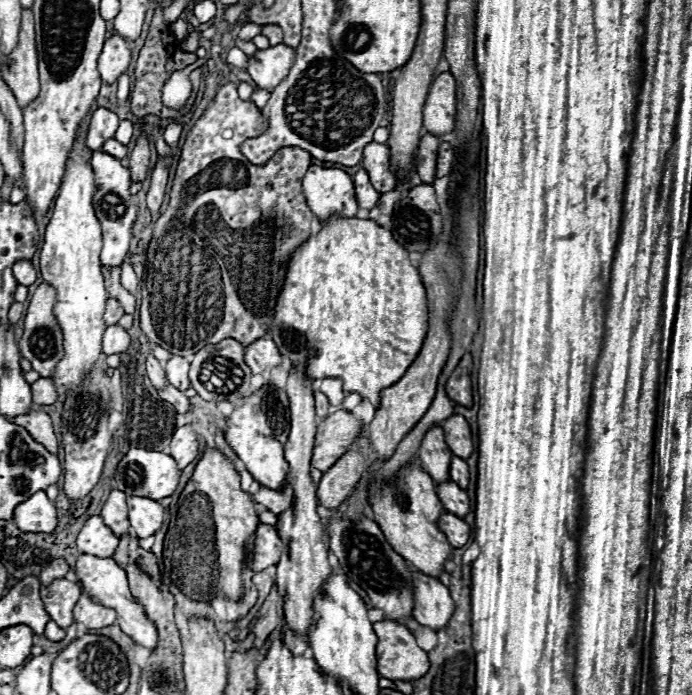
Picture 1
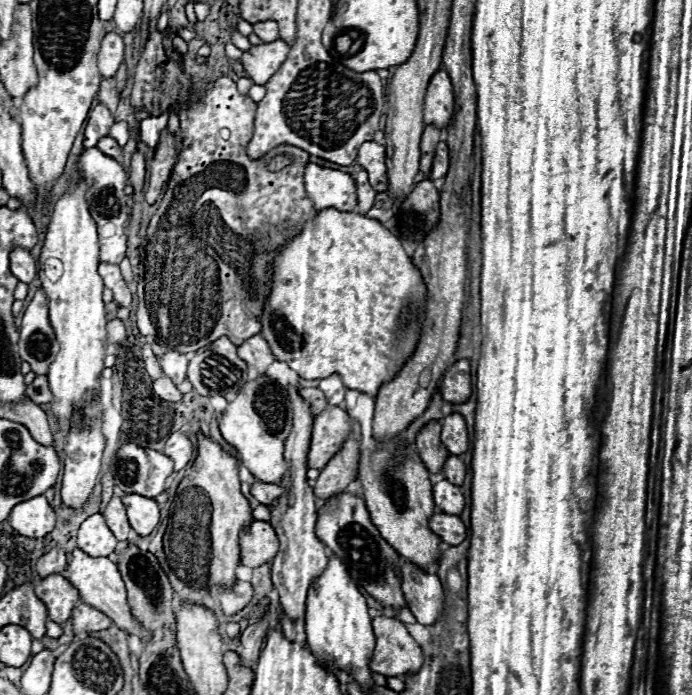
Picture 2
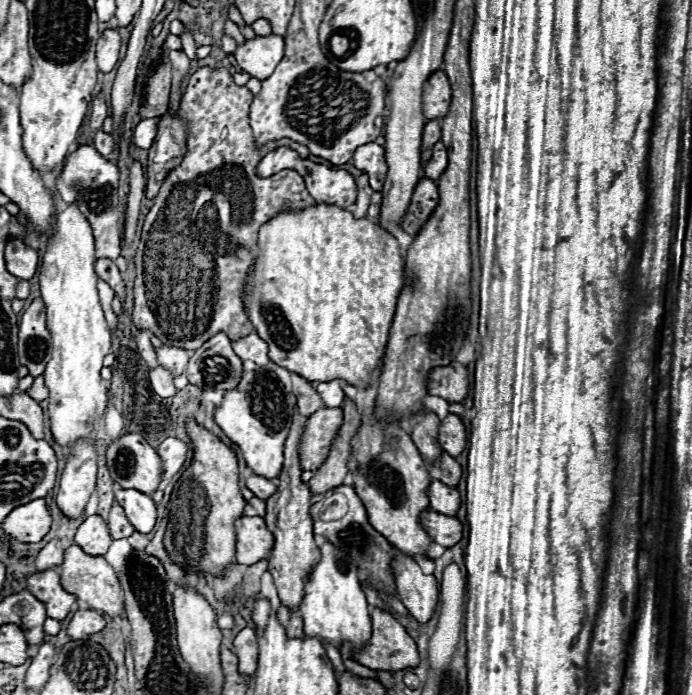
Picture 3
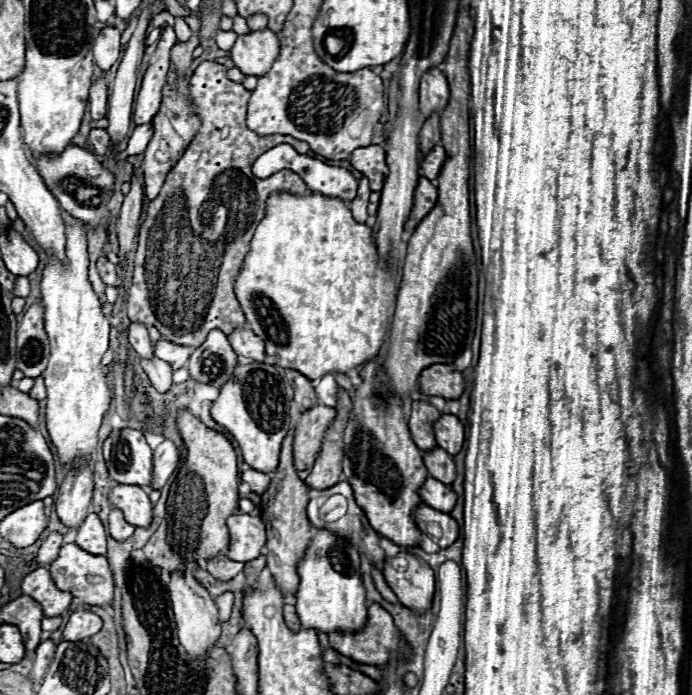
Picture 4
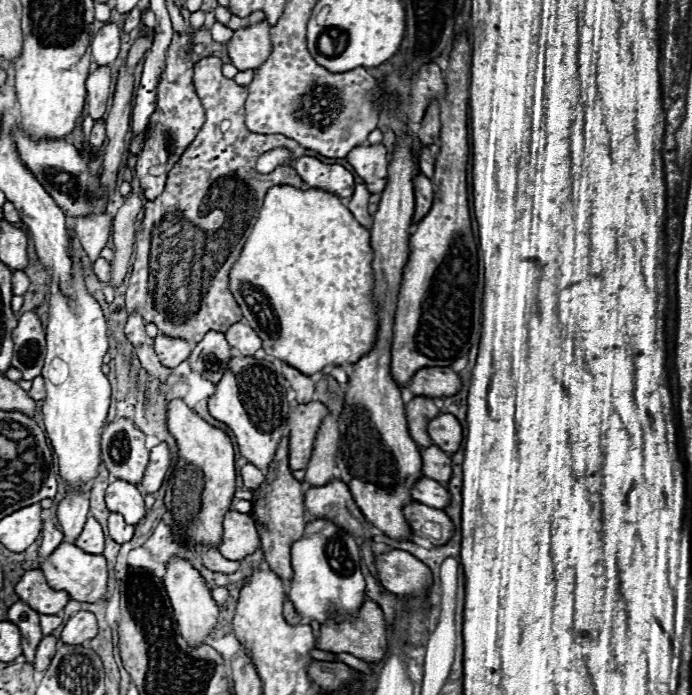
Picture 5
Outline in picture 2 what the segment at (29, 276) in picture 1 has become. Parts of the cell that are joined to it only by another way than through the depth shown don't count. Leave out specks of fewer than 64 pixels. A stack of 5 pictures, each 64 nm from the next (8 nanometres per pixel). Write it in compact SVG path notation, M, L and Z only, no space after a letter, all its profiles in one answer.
M14 250L10 254L10 270L20 282L30 284L36 278L36 260L26 250Z

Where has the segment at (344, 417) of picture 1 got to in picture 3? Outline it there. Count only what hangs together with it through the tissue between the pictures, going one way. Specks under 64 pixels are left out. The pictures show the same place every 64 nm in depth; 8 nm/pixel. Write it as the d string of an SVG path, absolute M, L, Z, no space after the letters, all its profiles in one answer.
M322 408L314 412L304 428L300 442L300 464L302 470L318 470L328 458L334 438L344 422L342 408Z

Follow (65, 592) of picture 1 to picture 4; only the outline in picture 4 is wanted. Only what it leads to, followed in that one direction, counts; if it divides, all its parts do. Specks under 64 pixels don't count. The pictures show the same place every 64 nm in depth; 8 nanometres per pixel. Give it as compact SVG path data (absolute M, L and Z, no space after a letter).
M38 568L26 576L22 580L22 594L34 598L42 606L46 616L62 616L70 608L74 598L70 592L56 588L48 568Z

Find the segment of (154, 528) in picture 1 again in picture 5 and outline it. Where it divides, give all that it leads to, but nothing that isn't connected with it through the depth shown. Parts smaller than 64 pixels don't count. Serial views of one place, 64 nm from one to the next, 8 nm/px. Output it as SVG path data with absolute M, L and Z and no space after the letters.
M112 482L106 490L106 506L110 512L118 512L124 516L128 524L138 524L146 516L146 504L144 504L144 494L128 482Z

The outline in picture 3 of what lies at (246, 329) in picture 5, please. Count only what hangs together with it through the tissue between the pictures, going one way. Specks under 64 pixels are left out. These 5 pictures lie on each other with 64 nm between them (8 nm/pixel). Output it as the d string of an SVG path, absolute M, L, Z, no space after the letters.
M250 334L240 338L238 342L232 344L234 352L242 358L242 360L252 360L258 366L266 366L270 362L268 358L268 344L258 336L258 334Z

